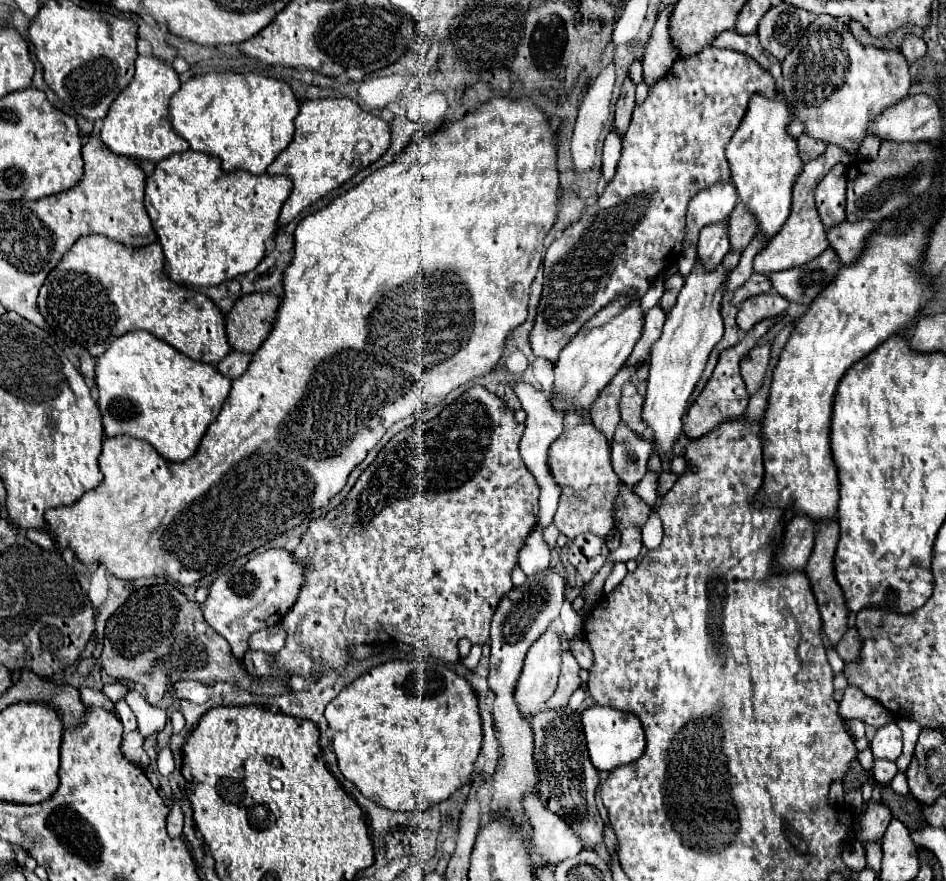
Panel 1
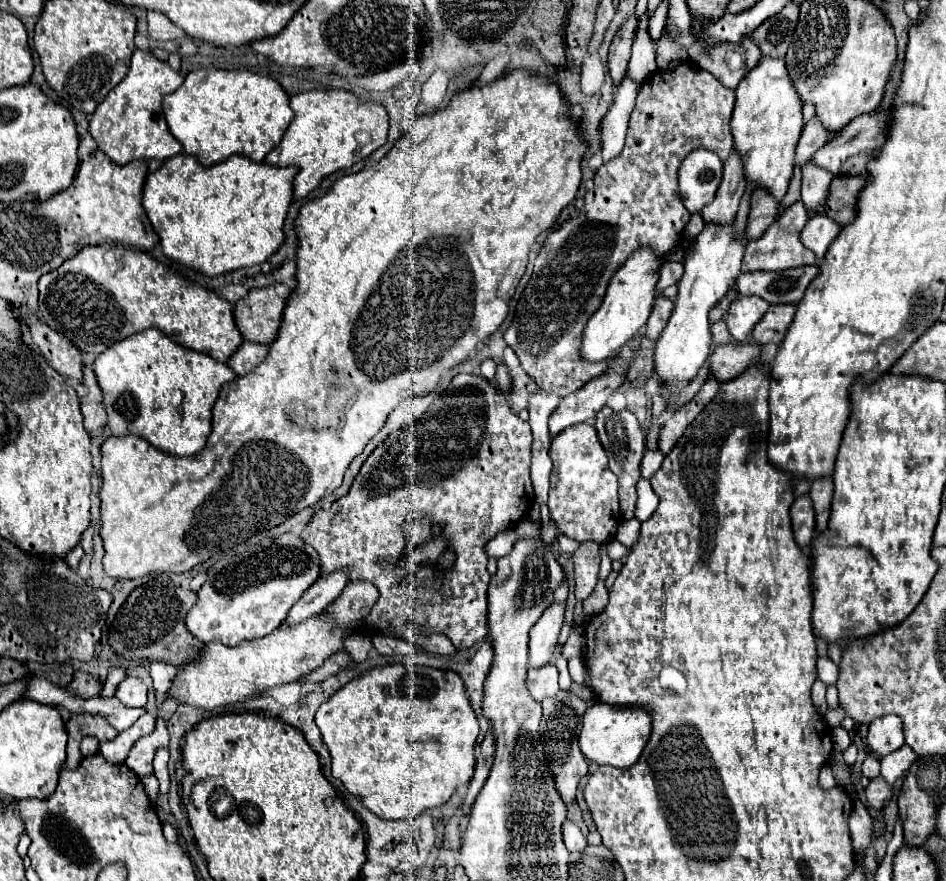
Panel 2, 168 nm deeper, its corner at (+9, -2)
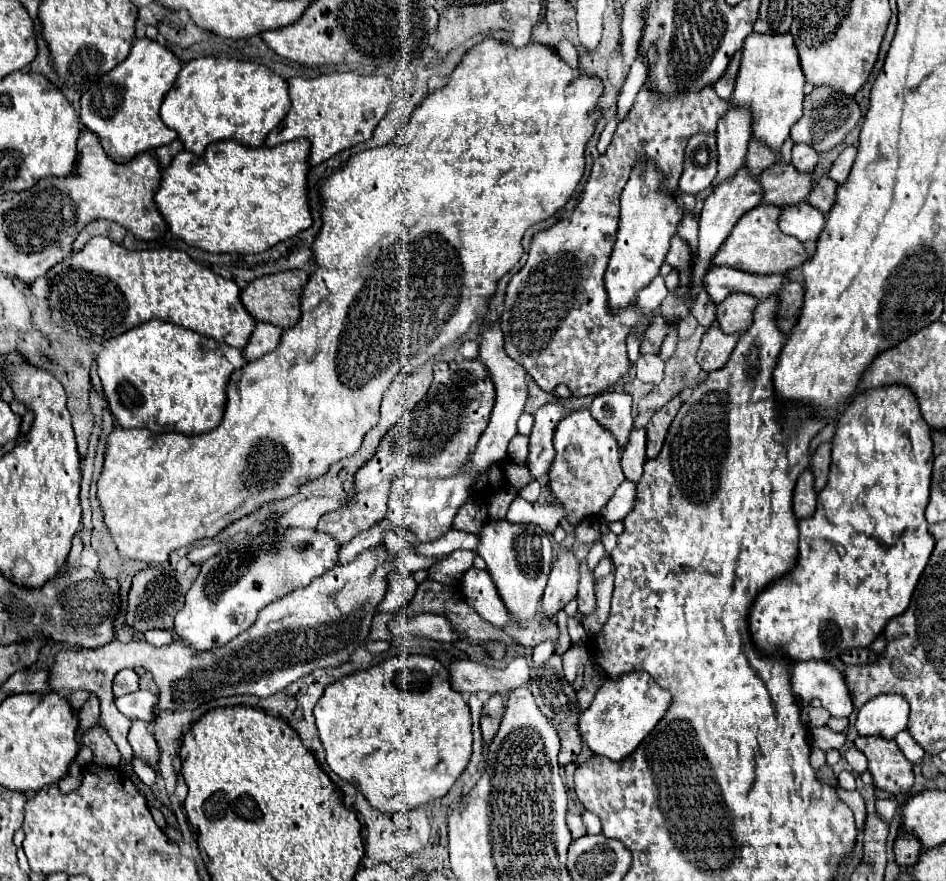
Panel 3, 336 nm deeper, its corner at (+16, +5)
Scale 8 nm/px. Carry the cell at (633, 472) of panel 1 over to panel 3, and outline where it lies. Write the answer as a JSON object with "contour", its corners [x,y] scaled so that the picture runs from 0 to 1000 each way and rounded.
{"contour":[[[638,445],[632,447],[626,454],[624,468],[626,472],[641,486],[647,488],[647,493],[651,495],[655,509],[660,509],[660,504],[664,502],[664,493],[670,486],[670,477],[666,472],[666,463],[668,463],[668,449],[662,445]]]}

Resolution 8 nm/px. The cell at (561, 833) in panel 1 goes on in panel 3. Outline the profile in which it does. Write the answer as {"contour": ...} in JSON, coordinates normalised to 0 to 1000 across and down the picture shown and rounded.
{"contour":[[[600,924],[600,940],[607,951],[613,951],[619,947],[619,938],[617,938],[613,924]]]}

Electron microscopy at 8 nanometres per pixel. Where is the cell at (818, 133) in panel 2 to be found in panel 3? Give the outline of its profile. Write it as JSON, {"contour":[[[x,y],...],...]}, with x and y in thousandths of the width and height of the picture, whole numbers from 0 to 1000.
{"contour":[[[860,98],[860,102],[850,111],[850,129],[837,143],[835,154],[841,163],[848,161],[858,166],[863,173],[875,173],[892,159],[892,154],[907,141],[909,134],[911,134],[911,125],[903,109],[888,107],[877,98]]]}

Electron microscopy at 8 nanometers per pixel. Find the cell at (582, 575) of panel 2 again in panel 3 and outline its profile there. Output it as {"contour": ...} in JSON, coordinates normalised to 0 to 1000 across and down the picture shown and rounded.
{"contour":[[[619,638],[613,642],[613,667],[611,667],[611,695],[615,701],[624,699],[630,692],[630,677],[628,677],[628,658],[619,645]]]}

